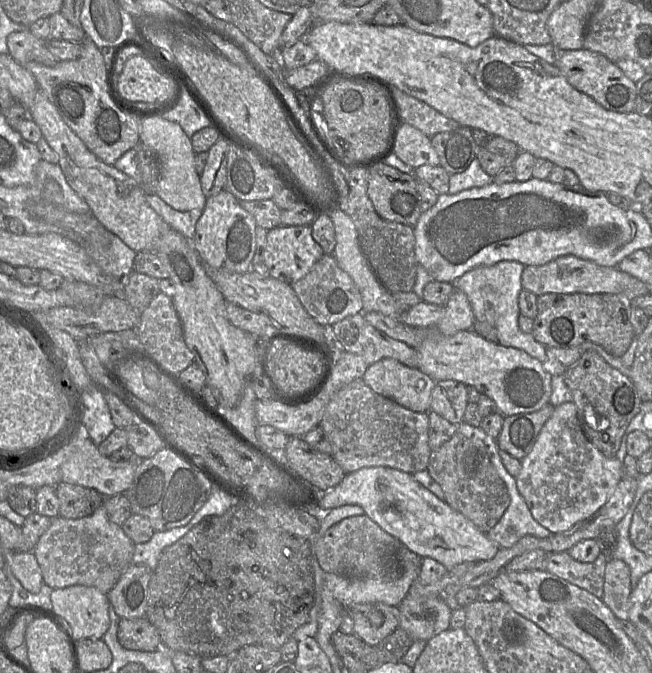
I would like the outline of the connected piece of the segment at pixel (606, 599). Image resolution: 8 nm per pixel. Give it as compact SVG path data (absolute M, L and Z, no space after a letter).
M609 558L604 573L601 600L615 617L627 620L631 594L630 569L619 559Z

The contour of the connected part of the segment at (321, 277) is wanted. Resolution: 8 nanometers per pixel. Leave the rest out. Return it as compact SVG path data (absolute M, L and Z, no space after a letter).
M324 254L300 280L290 283L307 313L323 326L332 326L345 317L363 312L361 294L352 278L342 270L332 254Z

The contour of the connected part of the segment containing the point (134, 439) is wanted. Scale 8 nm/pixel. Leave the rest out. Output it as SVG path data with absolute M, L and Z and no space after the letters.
M140 421L127 429L128 446L137 459L149 458L163 448L169 449L162 436L147 423Z

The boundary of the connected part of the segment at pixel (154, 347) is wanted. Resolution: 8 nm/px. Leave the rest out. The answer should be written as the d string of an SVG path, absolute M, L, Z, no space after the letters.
M159 291L140 314L136 333L149 360L165 373L176 376L194 362L194 355L184 341L181 321L172 298L166 294Z

